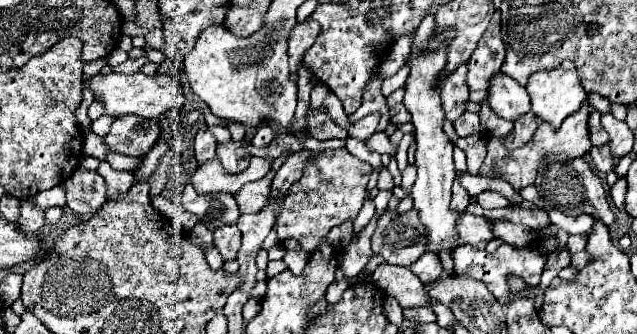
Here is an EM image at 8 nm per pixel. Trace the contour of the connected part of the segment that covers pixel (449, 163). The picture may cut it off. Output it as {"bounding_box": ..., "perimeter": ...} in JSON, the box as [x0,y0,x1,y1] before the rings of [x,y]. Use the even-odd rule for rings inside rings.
{"bounding_box":[405,31,461,255],"perimeter":[[[445,31],[445,43],[441,45],[441,49],[433,55],[421,51],[421,53],[415,53],[415,55],[409,55],[409,61],[407,65],[411,67],[411,75],[407,79],[407,85],[405,85],[405,107],[407,111],[411,113],[411,121],[415,125],[415,141],[417,141],[417,151],[415,151],[415,167],[417,167],[417,181],[411,189],[411,197],[413,197],[413,209],[419,211],[419,221],[421,225],[425,227],[427,231],[427,251],[439,255],[443,251],[447,253],[453,253],[455,247],[459,245],[459,233],[455,229],[457,225],[457,219],[461,217],[461,213],[457,211],[451,211],[449,209],[449,203],[451,203],[451,185],[455,181],[455,167],[453,167],[453,143],[449,141],[449,137],[443,133],[443,111],[441,111],[441,99],[439,99],[439,91],[435,89],[435,83],[437,83],[437,77],[439,77],[439,71],[443,69],[445,65],[445,45],[447,45],[447,39],[453,37],[453,31]]]}

